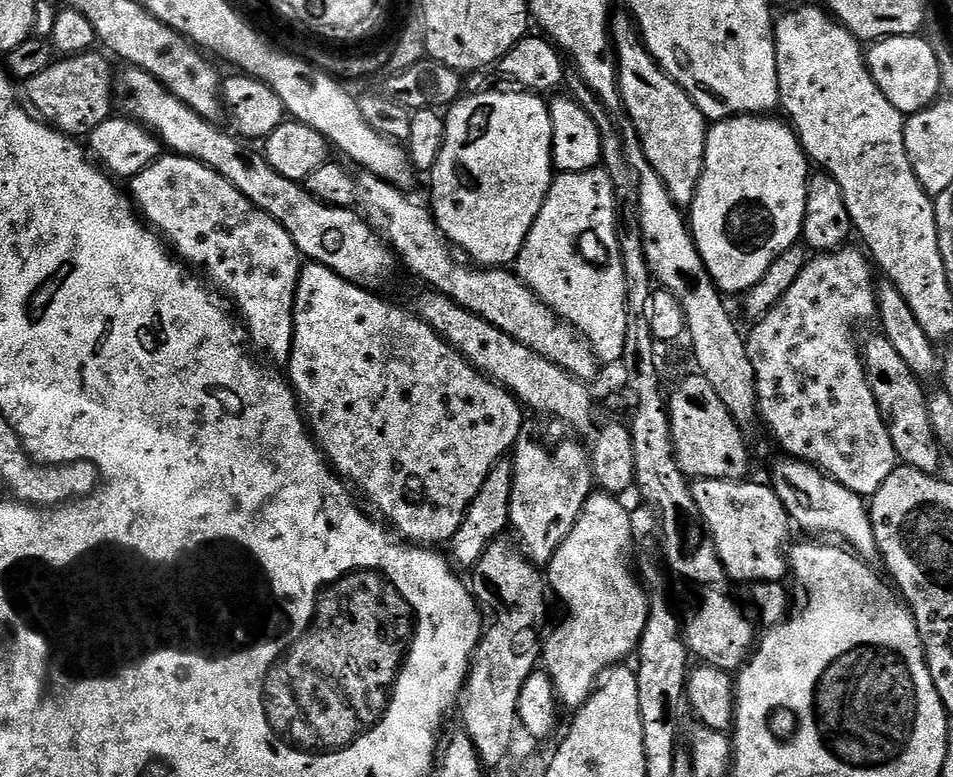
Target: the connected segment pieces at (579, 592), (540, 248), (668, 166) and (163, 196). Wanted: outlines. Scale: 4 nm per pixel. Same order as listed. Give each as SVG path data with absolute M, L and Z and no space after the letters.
M593 491L578 514L578 522L574 522L570 534L566 534L562 546L558 546L552 561L546 565L547 587L555 599L556 596L560 599L564 617L551 625L542 641L542 668L552 677L557 701L571 710L578 710L592 697L598 681L609 668L627 661L624 659L637 651L648 622L650 597L640 589L641 581L635 576L636 581L628 569L632 516L620 503L617 497L607 492Z
M599 167L591 168L588 172L561 172L555 177L546 194L546 202L542 202L542 210L538 210L538 218L534 218L534 226L530 226L530 234L524 239L524 249L520 251L520 257L516 259L514 271L520 281L527 286L550 310L554 310L567 324L573 324L580 335L585 336L592 349L596 351L596 359L601 365L619 365L624 359L624 347L626 346L626 322L628 321L628 287L622 270L622 254L618 246L618 234L616 233L616 203L614 202L614 190L607 172Z
M627 11L613 15L610 20L612 43L616 50L616 73L620 79L620 103L628 111L630 126L642 142L648 164L662 178L670 198L681 210L691 209L698 182L704 169L704 151L709 121L698 106L660 69L641 40L635 20Z
M175 154L161 155L159 160L132 177L130 199L137 213L159 233L165 245L185 265L193 269L201 268L196 270L203 273L234 308L236 303L235 311L246 329L250 344L252 340L251 347L256 347L261 357L269 356L277 360L280 366L287 365L294 342L294 298L302 257L294 246L294 238L286 234L284 227L274 222L270 214L255 208L242 193L230 186L230 182L226 182L226 178L222 178L222 174L210 170L202 162Z

